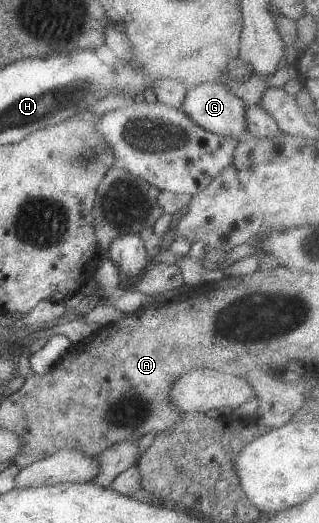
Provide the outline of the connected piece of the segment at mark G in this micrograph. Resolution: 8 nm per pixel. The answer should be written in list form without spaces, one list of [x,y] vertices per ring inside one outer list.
[[[222,81],[202,82],[187,89],[184,99],[177,107],[203,130],[239,141],[248,135],[245,129],[245,105],[240,98],[226,88]]]

